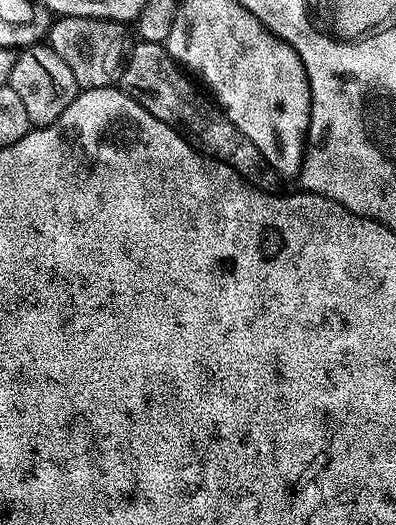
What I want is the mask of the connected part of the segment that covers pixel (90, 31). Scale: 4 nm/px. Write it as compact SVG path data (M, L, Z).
M61 16L51 21L46 35L46 44L47 47L54 50L54 54L58 54L58 58L62 58L62 62L66 62L66 66L70 66L70 71L74 73L74 78L76 79L77 85L79 85L81 89L111 88L117 83L117 81L119 81L120 70L123 68L126 59L126 47L124 48L124 28L125 25L123 23L115 20L99 20L98 18L90 18L89 16Z

